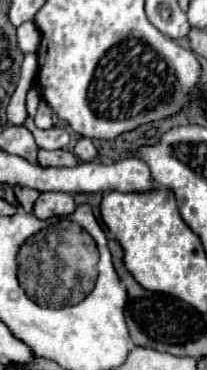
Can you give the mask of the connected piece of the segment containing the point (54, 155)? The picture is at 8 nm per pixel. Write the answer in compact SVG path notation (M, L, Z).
M38 150L38 164L42 164L42 166L76 166L78 158L68 150Z

